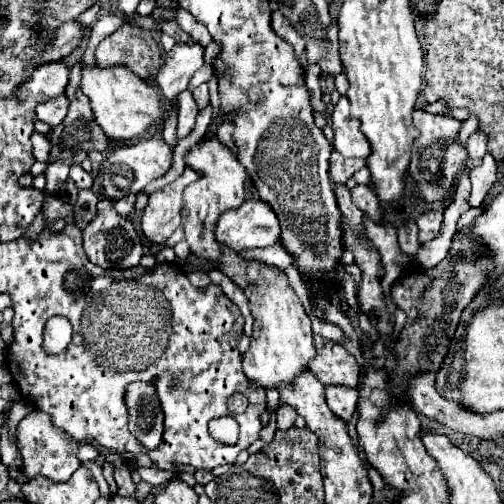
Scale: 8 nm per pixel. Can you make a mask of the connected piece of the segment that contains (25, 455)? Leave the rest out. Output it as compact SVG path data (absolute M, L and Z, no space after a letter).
M32 410L20 424L18 424L18 450L22 458L22 472L28 478L44 476L52 482L64 482L68 480L74 470L80 468L78 462L78 442L72 440L66 432L56 428L46 412Z

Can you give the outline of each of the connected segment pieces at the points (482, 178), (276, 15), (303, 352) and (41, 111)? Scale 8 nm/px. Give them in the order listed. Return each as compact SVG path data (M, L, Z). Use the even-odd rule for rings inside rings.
M486 154L482 158L482 162L476 168L472 168L470 182L472 182L472 190L470 190L468 204L480 206L484 202L486 194L490 192L492 184L496 182L496 164L494 164L494 158L490 154Z
M278 10L272 12L272 28L274 28L274 32L278 32L278 36L282 36L286 42L290 42L294 46L298 58L304 54L304 40L298 36L298 32L292 28L292 24Z
M250 260L246 266L246 278L252 288L252 292L248 292L248 306L254 318L254 328L250 348L244 354L244 374L262 388L276 388L280 382L292 382L302 370L306 370L308 360L316 356L310 316L304 312L286 274L278 268L260 260Z
M62 94L58 98L52 98L52 100L46 100L46 102L38 104L36 106L36 118L46 122L46 124L50 124L50 126L58 126L64 120L64 116L66 116L68 106L70 106L70 102Z

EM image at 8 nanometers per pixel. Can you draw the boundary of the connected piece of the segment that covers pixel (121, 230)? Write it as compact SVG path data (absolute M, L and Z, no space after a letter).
M106 196L98 202L96 218L84 228L84 252L92 264L96 264L104 270L108 270L108 268L134 268L140 264L140 258L142 258L140 236L128 218L122 218L116 214L114 202Z

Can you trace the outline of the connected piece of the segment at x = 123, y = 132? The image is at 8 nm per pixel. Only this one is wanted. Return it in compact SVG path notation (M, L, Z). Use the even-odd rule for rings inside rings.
M82 66L82 80L80 90L88 96L94 120L100 124L104 134L114 140L130 140L142 132L146 132L152 124L158 124L168 114L168 104L156 94L156 88L142 78L138 78L132 70L124 66L112 68L88 68Z

